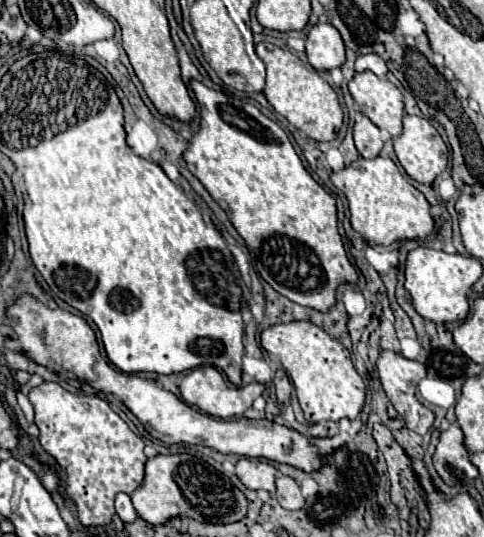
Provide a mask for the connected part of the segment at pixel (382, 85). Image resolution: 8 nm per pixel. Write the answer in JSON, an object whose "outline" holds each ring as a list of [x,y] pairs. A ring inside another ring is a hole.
{"outline":[[[369,71],[355,73],[349,81],[349,91],[361,113],[365,113],[379,129],[387,131],[391,137],[401,135],[405,103],[401,91],[389,79],[381,79]]]}

